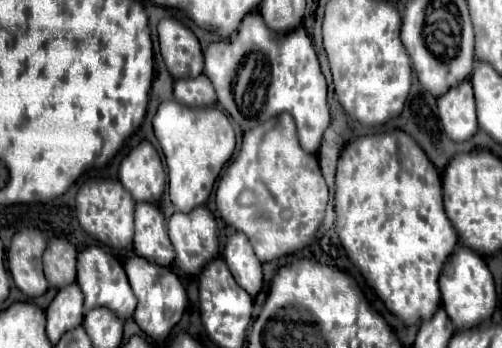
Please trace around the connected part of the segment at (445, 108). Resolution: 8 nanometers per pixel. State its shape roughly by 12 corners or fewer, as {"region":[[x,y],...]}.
{"region":[[469,80],[437,98],[441,124],[451,140],[477,132]]}

